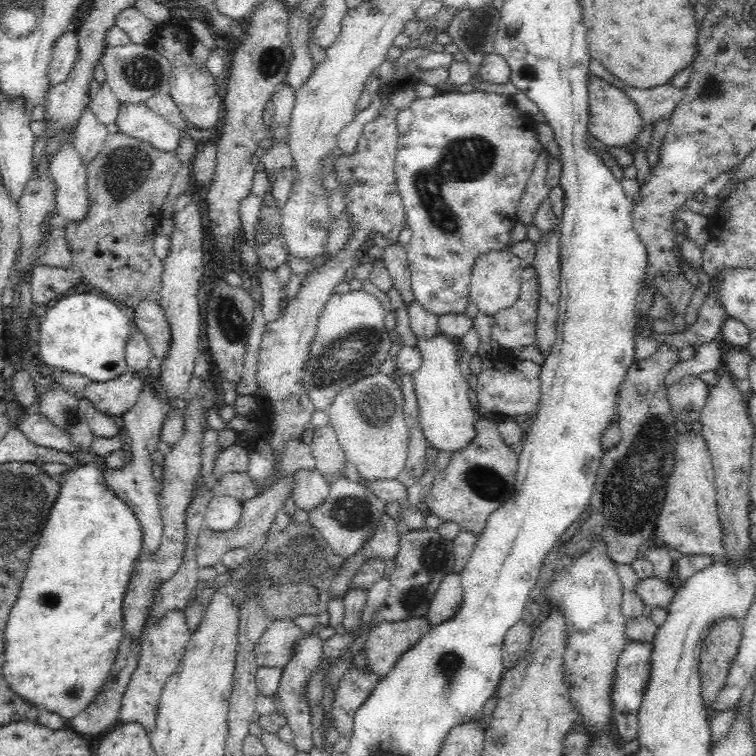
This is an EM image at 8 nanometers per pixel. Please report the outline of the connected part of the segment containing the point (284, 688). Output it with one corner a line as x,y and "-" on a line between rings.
308,632
304,636
300,636
293,646
292,656
283,666
283,672
277,688
280,707
284,707
286,715
288,715
288,724
293,732
293,746
297,752
309,752
314,748
312,744
312,725
310,723
311,711
307,705
305,695
306,682
308,678
316,671
316,666
321,662
321,654
323,641
319,632

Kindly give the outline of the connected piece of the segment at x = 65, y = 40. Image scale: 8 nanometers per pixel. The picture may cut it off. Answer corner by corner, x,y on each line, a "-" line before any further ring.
66,32
58,43
55,45
52,56
52,61
50,61
50,71
49,78
51,87
59,86
63,84
70,74
75,70
75,64
80,59
80,42
78,36
75,32

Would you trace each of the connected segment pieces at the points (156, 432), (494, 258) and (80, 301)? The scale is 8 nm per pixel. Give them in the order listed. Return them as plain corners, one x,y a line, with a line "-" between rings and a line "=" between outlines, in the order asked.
147,380
144,390
138,398
138,403
122,415
123,432
130,437
128,443
129,459
119,469
112,469
105,464
99,468
104,480
108,483
108,487
119,498
122,498
122,501
125,501
136,514
143,531
143,550
148,555
156,555
163,540
164,526
157,495
158,481
152,472
152,466
154,466
152,454
156,452
156,444
160,442
162,425
171,408
172,405
162,402
162,399
=
506,249
482,254
476,260
472,268
469,298
476,304
479,312
494,316
499,310
512,306
518,300
522,289
523,267
520,257
=
75,290
48,306
43,319
39,321
39,356
44,364
62,368
63,371
82,374
91,381
107,381
130,370
125,359
125,346
135,328
130,326
128,314
116,301
89,291

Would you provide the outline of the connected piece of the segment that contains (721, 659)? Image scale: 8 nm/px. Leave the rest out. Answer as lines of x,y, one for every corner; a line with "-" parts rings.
726,618
716,622
703,641
704,651
700,654
701,697
708,710
726,684
742,636
742,621

